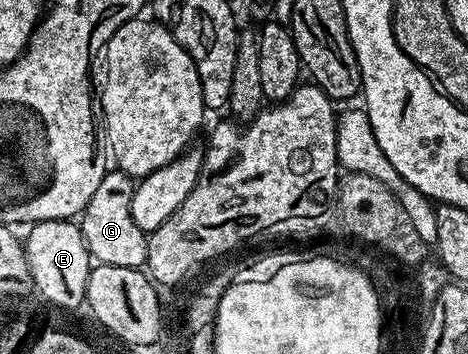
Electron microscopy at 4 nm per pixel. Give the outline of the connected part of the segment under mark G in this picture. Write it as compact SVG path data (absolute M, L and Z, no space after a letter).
M120 169L106 170L103 181L99 181L99 189L91 193L91 201L87 201L84 211L79 216L81 235L89 246L89 254L98 264L119 265L120 267L146 266L149 258L147 232L135 225L135 217L131 217L131 197L135 183L130 176Z

